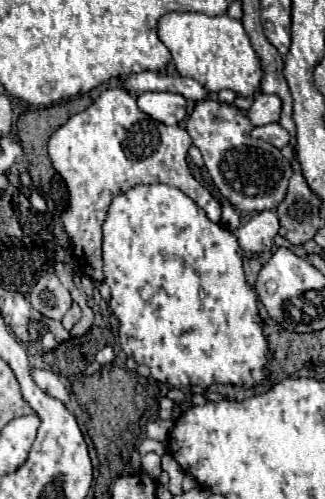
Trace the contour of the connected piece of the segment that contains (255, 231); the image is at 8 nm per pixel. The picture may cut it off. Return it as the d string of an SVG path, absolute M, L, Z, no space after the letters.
M260 211L246 225L234 229L234 237L242 251L262 253L272 249L274 237L278 233L278 215L276 211Z

